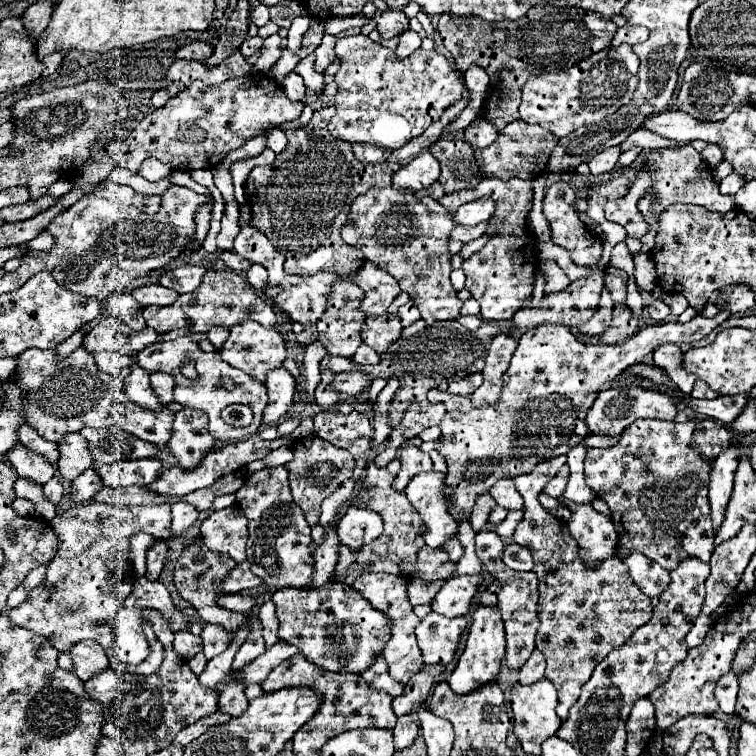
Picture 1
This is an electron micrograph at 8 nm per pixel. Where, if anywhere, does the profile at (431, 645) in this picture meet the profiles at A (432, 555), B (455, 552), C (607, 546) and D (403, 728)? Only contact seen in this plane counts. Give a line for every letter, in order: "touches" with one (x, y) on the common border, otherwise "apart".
A: apart
B: apart
C: apart
D: apart

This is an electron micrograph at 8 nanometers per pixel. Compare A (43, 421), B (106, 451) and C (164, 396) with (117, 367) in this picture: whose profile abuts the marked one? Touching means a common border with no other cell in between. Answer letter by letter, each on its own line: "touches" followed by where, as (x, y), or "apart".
A: touches (105, 372)
B: apart
C: apart

